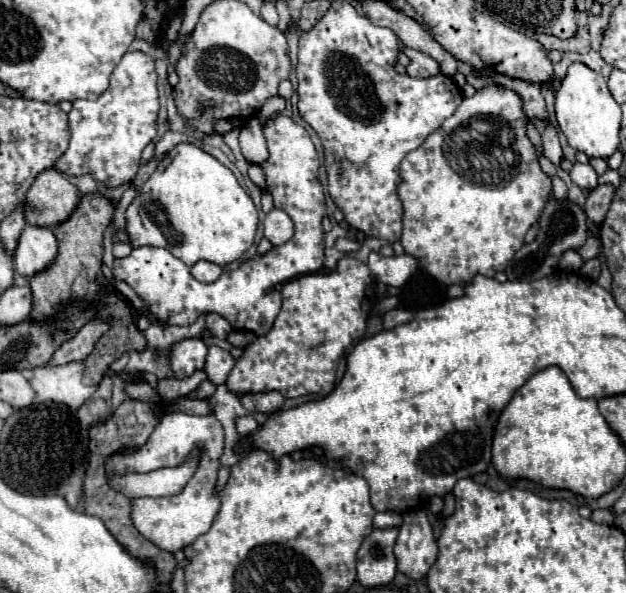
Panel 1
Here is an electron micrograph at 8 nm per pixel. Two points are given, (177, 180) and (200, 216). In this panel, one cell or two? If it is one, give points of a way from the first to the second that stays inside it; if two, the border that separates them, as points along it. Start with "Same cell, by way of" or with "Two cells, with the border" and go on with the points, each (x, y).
Same cell, by way of (183, 201)

